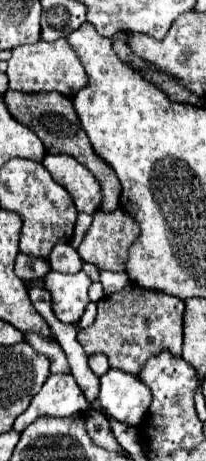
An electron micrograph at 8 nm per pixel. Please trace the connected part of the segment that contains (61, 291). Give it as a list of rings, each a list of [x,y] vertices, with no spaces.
[[[83,270],[77,274],[49,272],[45,282],[51,292],[55,316],[67,324],[77,324],[90,302],[88,289],[92,281],[88,275]]]

